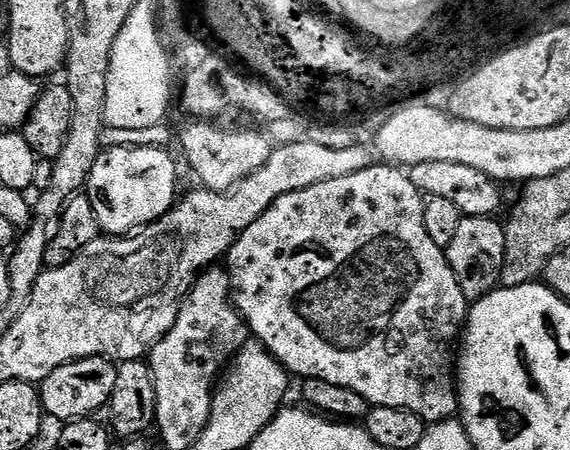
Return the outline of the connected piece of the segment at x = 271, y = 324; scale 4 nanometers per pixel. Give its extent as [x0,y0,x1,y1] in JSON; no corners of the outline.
[226,163,470,423]

